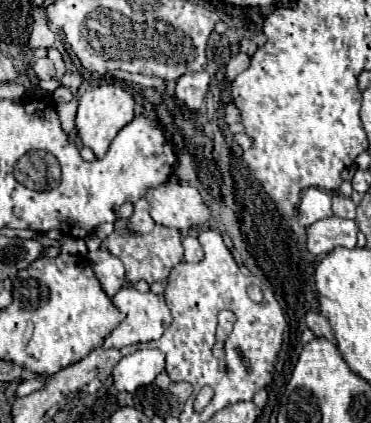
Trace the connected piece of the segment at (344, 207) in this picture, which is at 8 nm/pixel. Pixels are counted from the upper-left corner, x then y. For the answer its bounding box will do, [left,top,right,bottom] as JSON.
[333,195,355,219]

